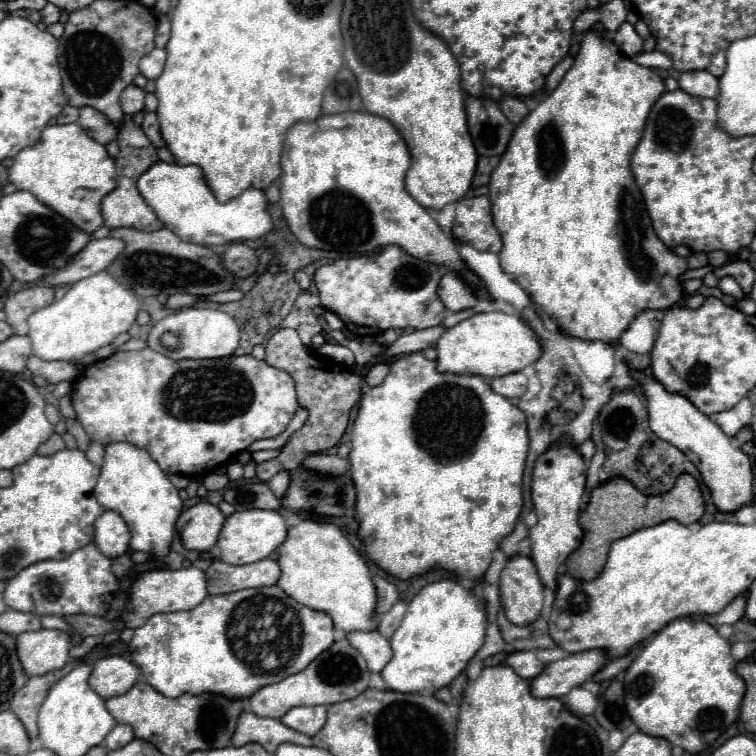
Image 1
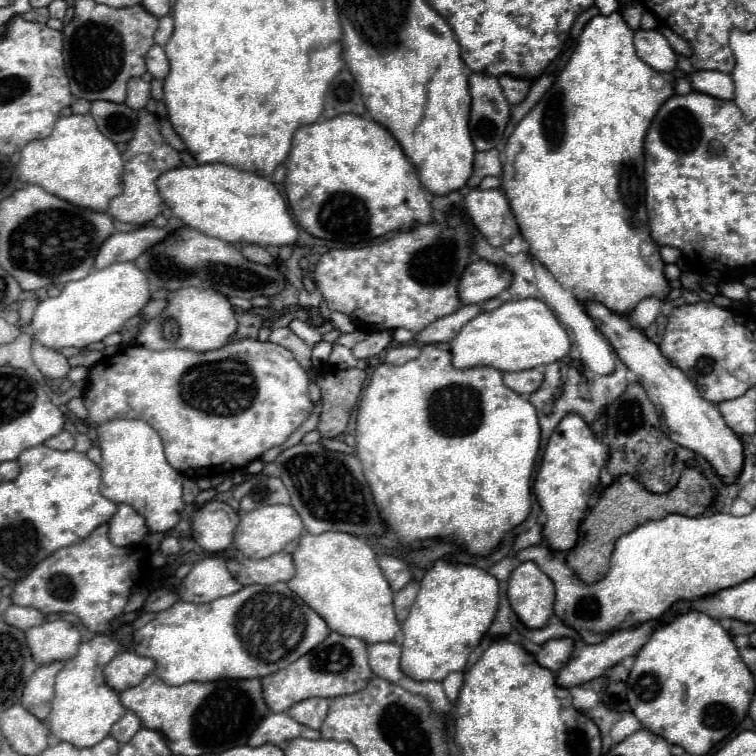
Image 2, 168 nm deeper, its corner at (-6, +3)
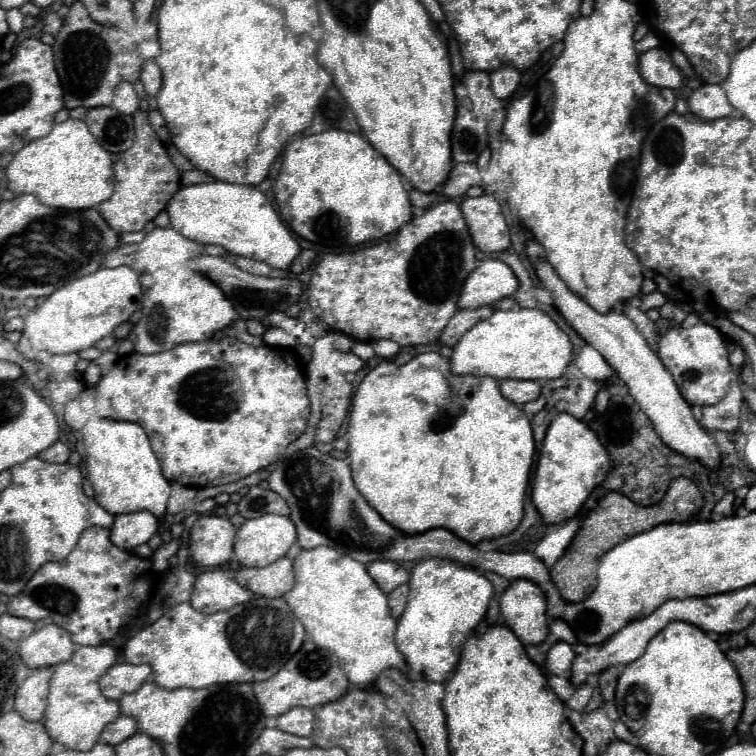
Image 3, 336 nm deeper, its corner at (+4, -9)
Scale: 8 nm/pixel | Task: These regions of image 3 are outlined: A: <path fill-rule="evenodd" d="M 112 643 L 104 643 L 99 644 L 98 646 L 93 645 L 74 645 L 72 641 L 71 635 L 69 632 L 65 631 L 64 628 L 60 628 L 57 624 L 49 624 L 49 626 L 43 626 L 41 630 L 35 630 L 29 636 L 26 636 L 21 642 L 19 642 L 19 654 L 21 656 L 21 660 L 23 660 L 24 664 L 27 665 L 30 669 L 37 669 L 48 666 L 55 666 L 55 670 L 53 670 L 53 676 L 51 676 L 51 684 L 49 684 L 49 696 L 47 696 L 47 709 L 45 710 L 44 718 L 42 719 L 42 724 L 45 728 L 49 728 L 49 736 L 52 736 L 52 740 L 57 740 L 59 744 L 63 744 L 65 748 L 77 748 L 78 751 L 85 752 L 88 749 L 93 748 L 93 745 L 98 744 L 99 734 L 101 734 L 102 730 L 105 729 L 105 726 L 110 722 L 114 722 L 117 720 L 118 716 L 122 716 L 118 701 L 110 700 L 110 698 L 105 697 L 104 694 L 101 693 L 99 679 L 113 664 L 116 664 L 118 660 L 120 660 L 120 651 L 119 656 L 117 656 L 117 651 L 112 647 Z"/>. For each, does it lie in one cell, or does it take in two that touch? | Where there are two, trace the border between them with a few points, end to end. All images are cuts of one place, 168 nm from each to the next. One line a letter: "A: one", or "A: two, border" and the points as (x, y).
A: two, border (75, 646), (71, 657), (64, 662), (59, 662), (55, 666)

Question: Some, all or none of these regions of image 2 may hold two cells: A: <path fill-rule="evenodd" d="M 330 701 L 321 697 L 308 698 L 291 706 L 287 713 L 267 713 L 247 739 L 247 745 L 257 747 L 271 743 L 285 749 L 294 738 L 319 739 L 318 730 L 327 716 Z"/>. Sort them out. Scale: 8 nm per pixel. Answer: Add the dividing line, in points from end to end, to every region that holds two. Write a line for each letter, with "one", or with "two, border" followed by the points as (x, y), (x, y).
A: two, border (285, 713), (301, 723), (317, 731)

